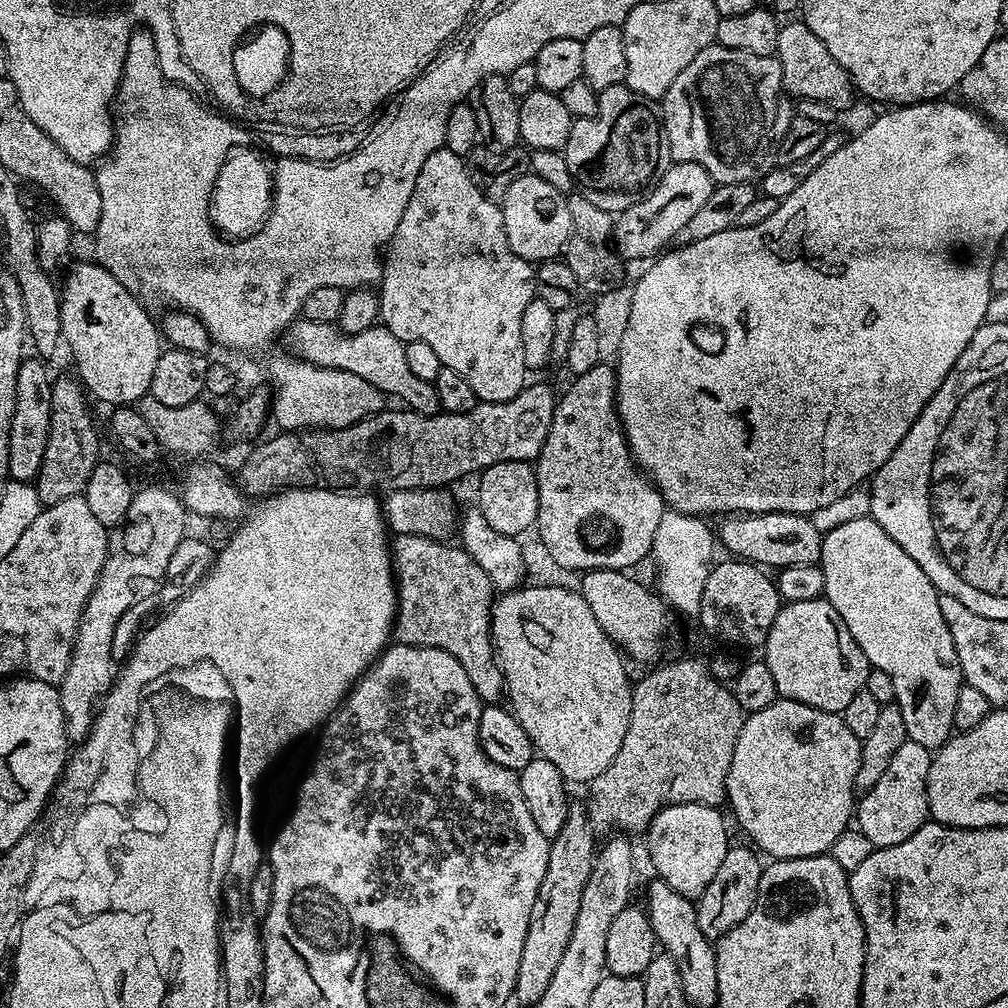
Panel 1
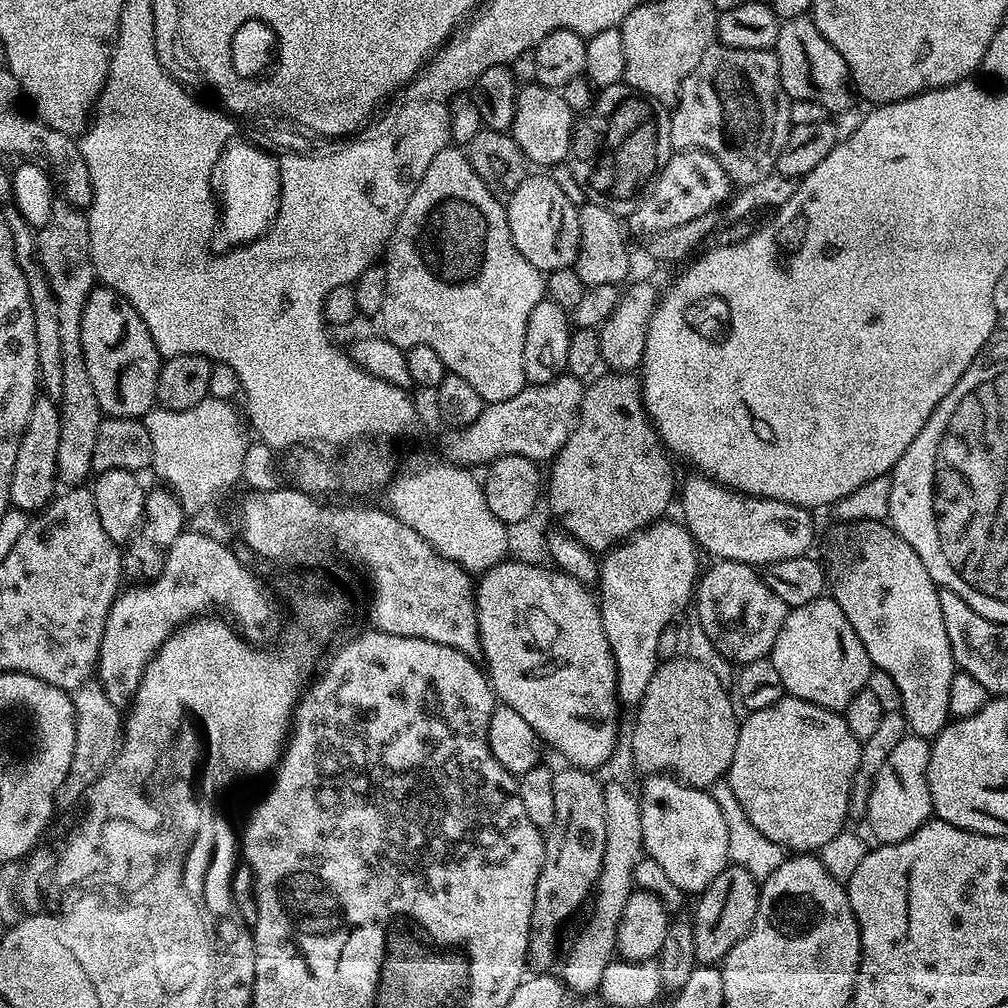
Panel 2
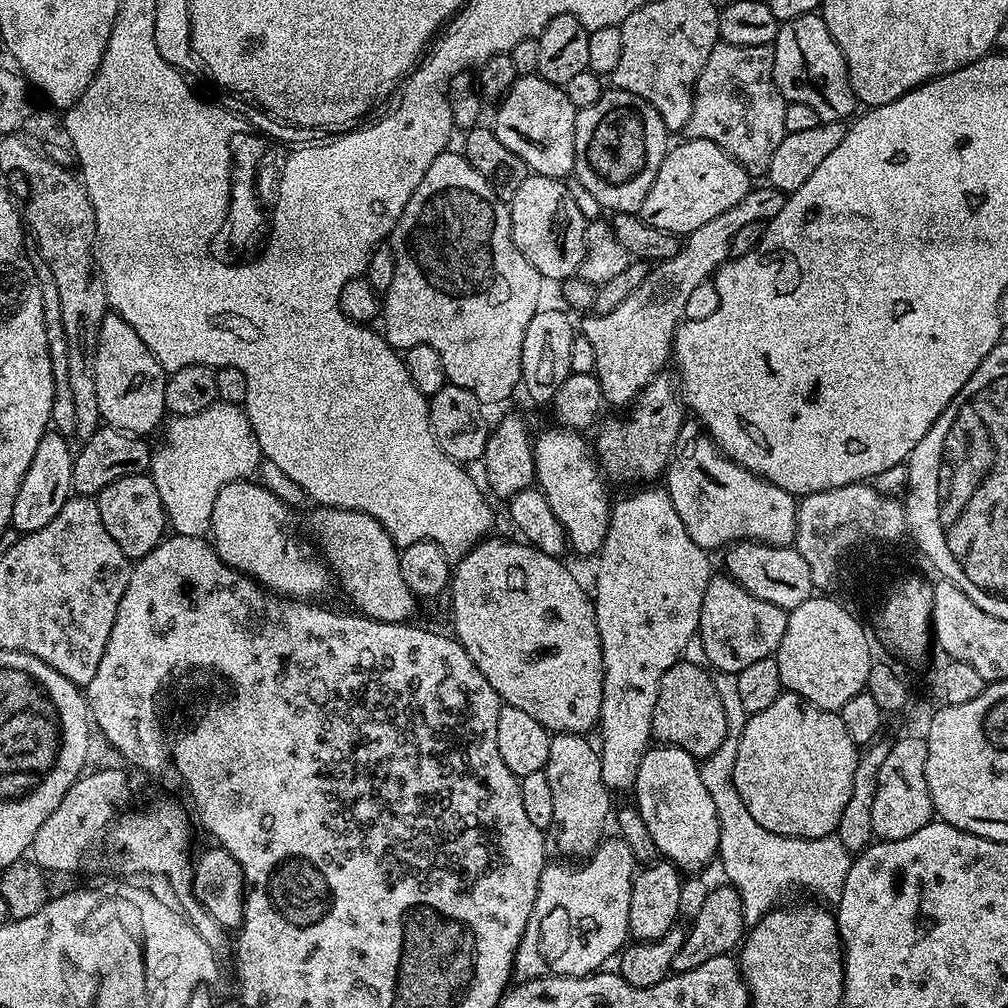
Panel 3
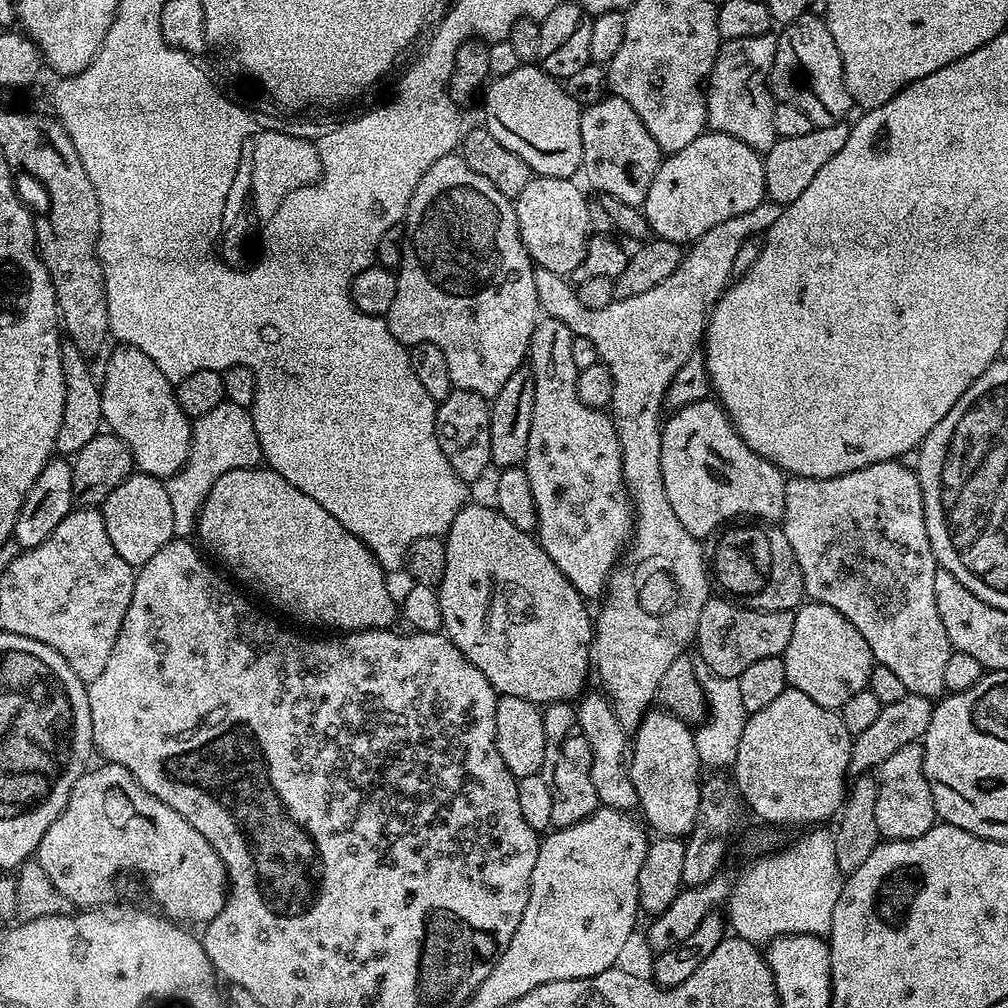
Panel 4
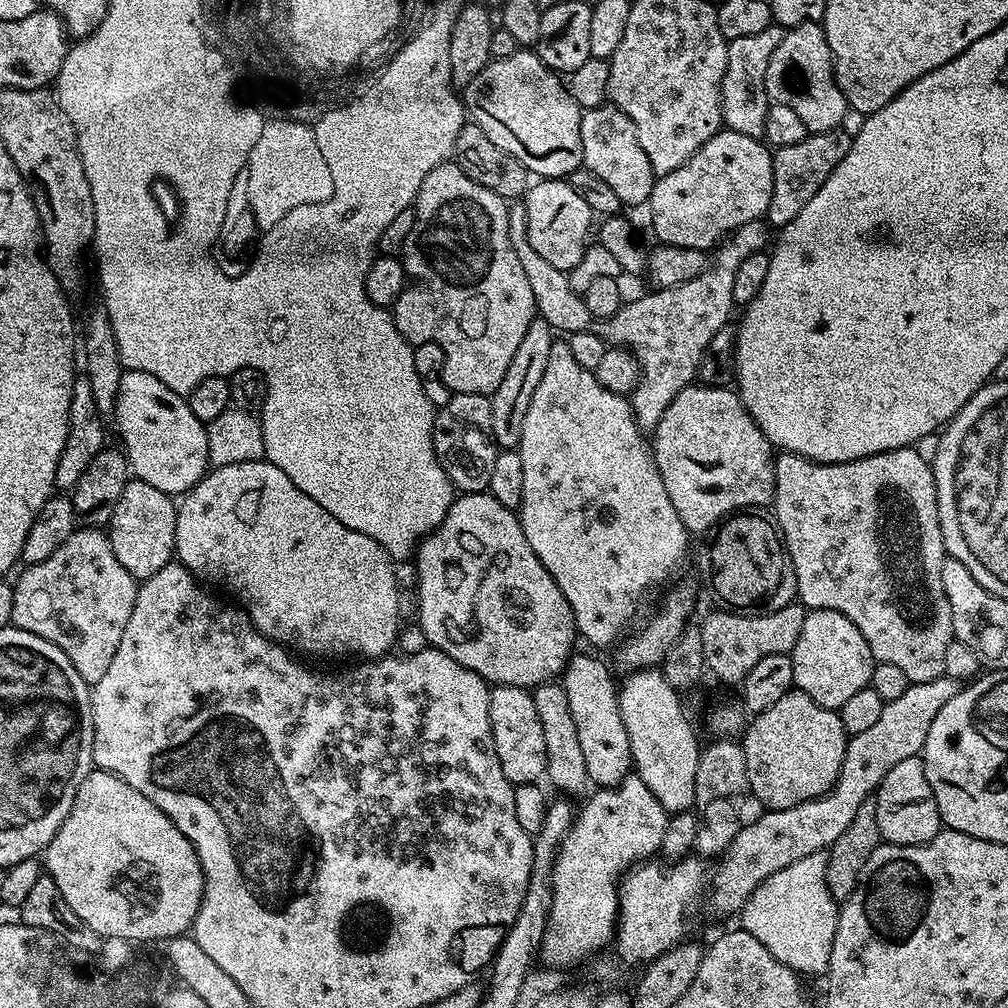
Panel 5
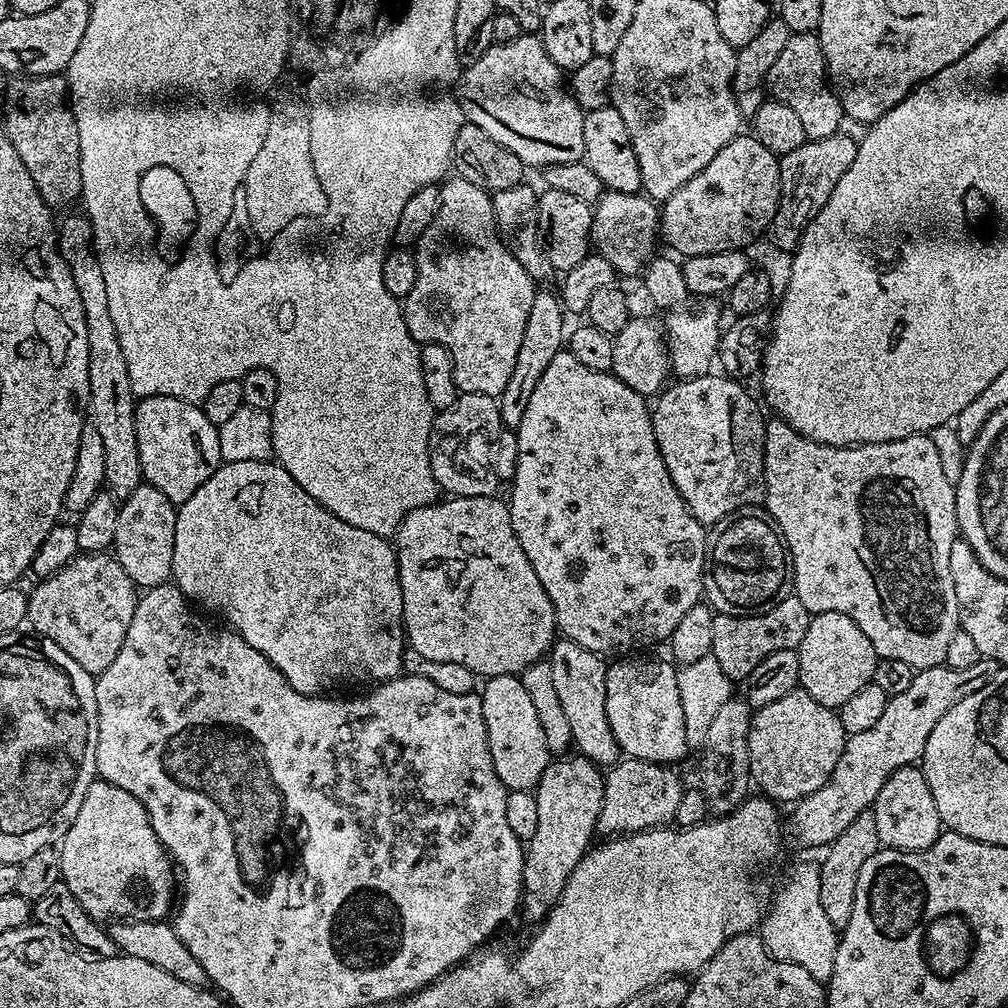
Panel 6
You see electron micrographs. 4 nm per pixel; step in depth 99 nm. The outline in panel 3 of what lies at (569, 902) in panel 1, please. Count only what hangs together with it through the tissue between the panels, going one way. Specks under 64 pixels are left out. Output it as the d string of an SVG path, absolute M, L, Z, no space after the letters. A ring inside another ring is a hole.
M557 732L550 739L550 754L543 772L554 797L554 818L550 818L550 826L546 829L546 848L556 858L591 856L605 839L604 827L610 824L614 812L613 797L606 782L602 782L600 753L588 739L579 732Z

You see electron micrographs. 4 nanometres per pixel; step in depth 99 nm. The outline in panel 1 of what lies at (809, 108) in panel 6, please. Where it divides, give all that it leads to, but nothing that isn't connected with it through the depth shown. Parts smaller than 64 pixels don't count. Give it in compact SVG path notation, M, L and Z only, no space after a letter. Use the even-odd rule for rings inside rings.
M803 22L781 23L775 57L782 66L784 90L789 97L826 102L837 110L844 110L851 106L854 85L848 77L848 72L842 70L838 62L834 62L830 50L826 50L826 46L818 42L818 38Z

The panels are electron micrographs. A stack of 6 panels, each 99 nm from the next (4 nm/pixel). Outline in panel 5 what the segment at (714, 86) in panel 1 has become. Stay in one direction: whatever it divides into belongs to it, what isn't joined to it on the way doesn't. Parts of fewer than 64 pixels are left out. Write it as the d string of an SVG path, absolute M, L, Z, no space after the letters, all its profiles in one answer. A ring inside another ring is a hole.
M774 22L758 34L728 41L726 74L720 87L720 115L727 131L763 137L766 110L770 103L766 90L766 66L770 66L770 54L778 50L778 42L782 42L784 34L785 29Z

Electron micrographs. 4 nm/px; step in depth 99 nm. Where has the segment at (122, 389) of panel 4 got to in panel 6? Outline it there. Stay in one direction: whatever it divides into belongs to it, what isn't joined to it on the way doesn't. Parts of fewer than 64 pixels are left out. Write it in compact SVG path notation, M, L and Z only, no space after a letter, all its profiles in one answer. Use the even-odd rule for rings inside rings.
M141 396L136 401L136 413L134 414L134 434L138 440L138 458L142 462L144 480L153 484L166 498L170 498L173 504L179 506L214 474L214 470L220 467L220 447L218 446L219 427L206 418L203 407L199 404L191 404L178 398L169 396Z

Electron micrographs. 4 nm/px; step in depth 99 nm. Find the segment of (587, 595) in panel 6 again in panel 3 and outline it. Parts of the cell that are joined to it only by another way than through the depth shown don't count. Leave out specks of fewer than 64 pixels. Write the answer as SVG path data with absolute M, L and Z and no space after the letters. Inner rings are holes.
M544 306L534 314L534 318L530 318L530 326L526 326L526 338L522 338L520 379L529 398L540 404L547 405L553 400L562 382L573 373L570 366L570 342L574 335L574 320L572 324L571 318L563 307ZM559 426L551 427L546 429L540 437L537 435L534 440L532 453L536 459L535 483L543 492L546 502L550 502L550 510L554 510L554 518L558 518L558 522L562 522L562 530L568 539L568 548L576 551L580 556L592 558L599 553L608 529L610 499L608 500L608 488L604 485L605 477L602 475L602 469L594 455L593 445L589 441L587 444L580 437L583 435L579 431Z

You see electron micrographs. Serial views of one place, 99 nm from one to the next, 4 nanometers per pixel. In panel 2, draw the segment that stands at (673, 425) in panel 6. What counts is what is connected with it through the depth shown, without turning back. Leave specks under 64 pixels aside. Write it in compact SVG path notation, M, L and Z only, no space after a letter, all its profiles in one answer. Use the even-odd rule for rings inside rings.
M692 474L678 492L682 523L692 539L716 560L737 560L753 566L786 562L786 558L809 555L812 516L807 508L761 496L745 496L707 476Z

